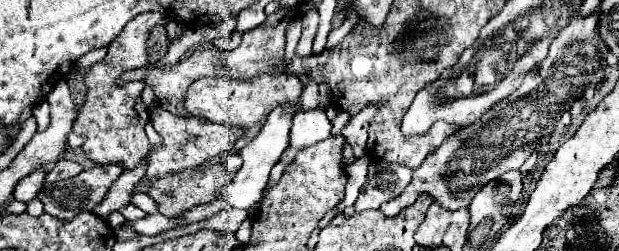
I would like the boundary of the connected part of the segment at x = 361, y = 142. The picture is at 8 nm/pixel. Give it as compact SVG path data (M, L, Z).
M371 104L371 106L365 106L359 114L355 114L349 124L343 128L343 136L345 140L351 144L353 148L353 154L355 156L367 156L367 128L371 124L371 118L373 114L379 112L379 106Z

